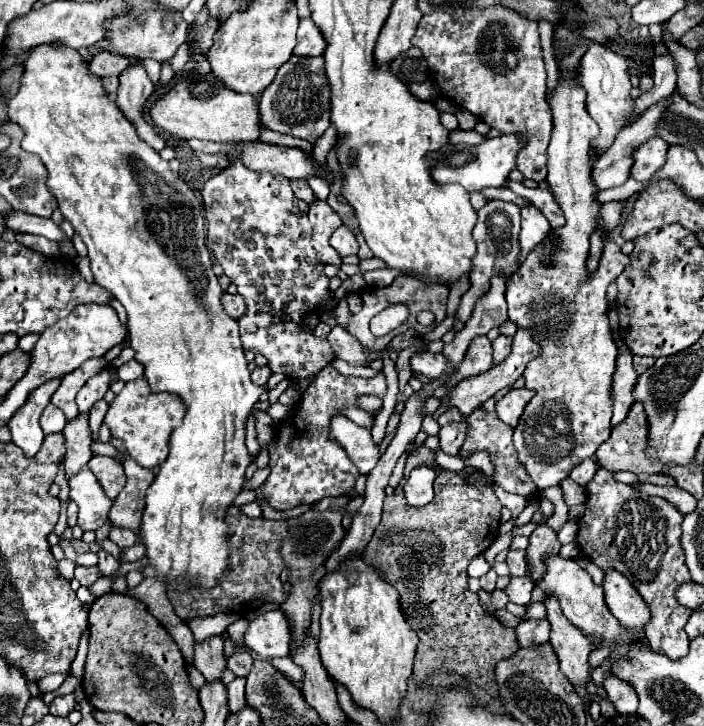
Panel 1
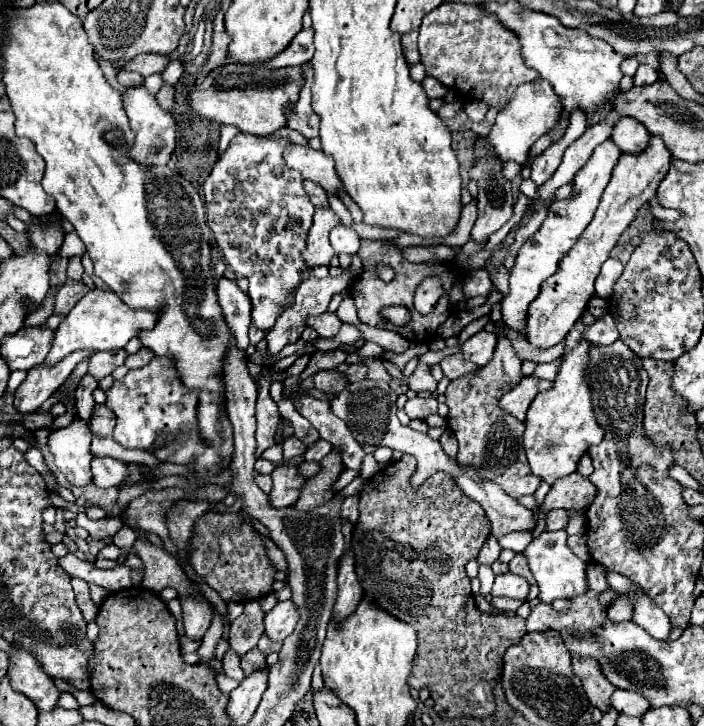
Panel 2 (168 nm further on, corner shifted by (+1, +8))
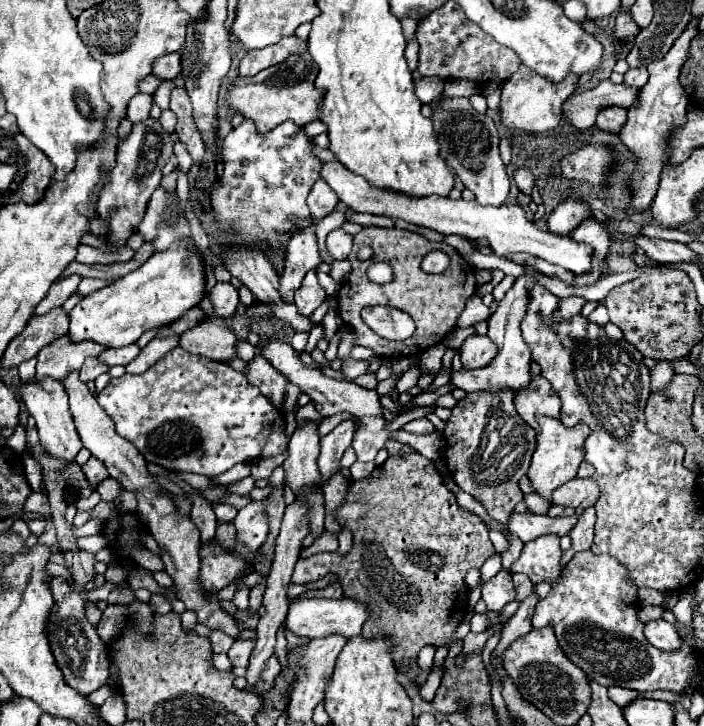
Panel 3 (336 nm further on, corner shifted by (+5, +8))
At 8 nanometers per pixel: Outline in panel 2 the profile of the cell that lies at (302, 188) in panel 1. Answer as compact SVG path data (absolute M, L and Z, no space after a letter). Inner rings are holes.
M304 180L304 190L308 192L308 198L314 206L326 206L326 192L324 188L320 188L316 182L310 182L310 180Z

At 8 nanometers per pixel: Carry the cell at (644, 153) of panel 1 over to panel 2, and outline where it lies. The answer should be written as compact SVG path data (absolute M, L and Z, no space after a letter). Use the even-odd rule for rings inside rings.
M622 118L614 126L612 140L622 148L622 152L640 154L640 152L644 152L644 148L648 148L650 132L638 120Z

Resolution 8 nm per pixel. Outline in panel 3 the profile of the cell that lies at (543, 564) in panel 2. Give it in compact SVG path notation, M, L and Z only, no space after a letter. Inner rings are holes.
M540 536L528 544L524 544L524 550L520 558L510 566L510 572L522 572L526 574L534 584L538 582L558 582L560 578L560 558L562 558L562 548L560 548L560 538L558 536Z

